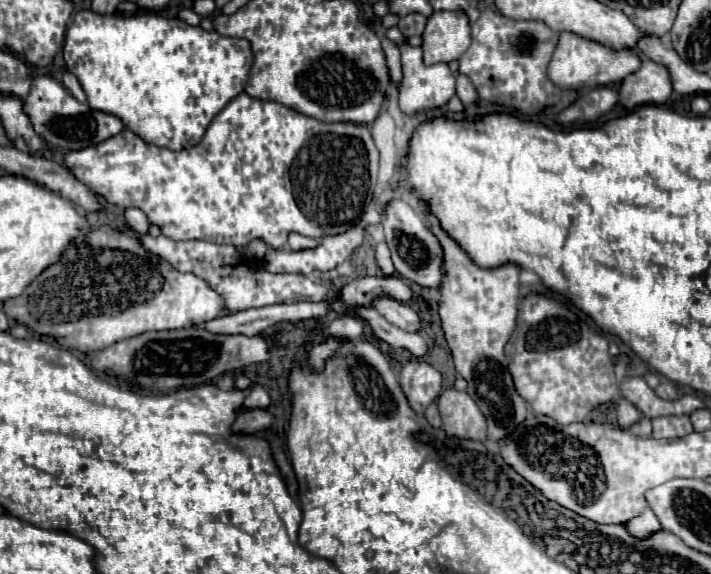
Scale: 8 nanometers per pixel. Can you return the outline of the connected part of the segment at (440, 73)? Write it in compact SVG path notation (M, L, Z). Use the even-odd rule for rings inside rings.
M403 42L401 44L401 62L403 62L403 82L399 86L399 106L405 114L413 116L421 108L443 106L455 94L455 76L451 74L449 66L443 62L425 66L421 48L415 48L415 46L409 46L407 42Z

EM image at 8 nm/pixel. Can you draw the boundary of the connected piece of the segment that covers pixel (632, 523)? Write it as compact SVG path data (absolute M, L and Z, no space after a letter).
M649 508L643 510L637 518L631 518L631 520L625 524L625 528L629 530L629 534L631 534L633 538L639 538L639 540L649 538L651 534L655 534L655 532L661 530L657 516L655 516Z

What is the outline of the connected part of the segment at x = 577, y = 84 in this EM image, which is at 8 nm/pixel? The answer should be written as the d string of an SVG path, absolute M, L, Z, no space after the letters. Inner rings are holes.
M563 32L557 44L557 50L553 54L553 60L549 64L549 78L559 86L559 88L595 88L595 86L609 86L609 84L619 84L625 76L633 74L641 66L643 58L635 48L623 48L623 50L613 50L609 46L603 46L601 42L583 38L573 32Z

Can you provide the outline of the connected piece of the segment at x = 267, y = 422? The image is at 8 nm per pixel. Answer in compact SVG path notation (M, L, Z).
M241 410L235 420L237 432L259 432L269 428L273 422L273 416L267 410Z

